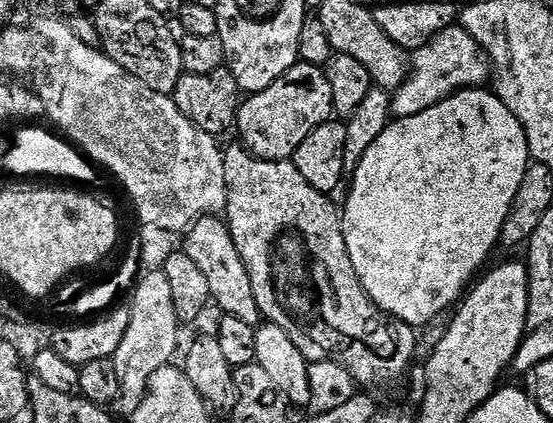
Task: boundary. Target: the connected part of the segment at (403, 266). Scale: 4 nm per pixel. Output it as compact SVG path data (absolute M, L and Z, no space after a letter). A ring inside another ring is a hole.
M484 87L465 88L461 92L455 93L454 96L448 96L443 102L423 110L423 114L415 114L411 118L402 120L394 119L388 124L383 130L383 134L379 134L379 138L375 138L375 142L371 142L371 150L367 150L367 154L363 154L359 166L351 174L353 185L349 188L349 197L345 200L345 208L343 204L341 218L343 234L347 242L347 254L351 254L351 266L355 266L355 274L359 278L363 290L367 290L367 294L375 302L375 306L379 306L389 315L414 326L432 325L440 317L437 316L440 312L447 311L446 313L448 313L466 295L467 289L474 283L475 277L486 267L484 264L488 262L493 247L496 249L500 245L503 222L507 222L507 214L515 202L515 194L519 194L519 182L523 182L523 174L529 169L530 163L527 134L523 130L519 118L515 118L515 114L511 114L511 110L507 110L507 106L497 97L496 91L486 90Z

